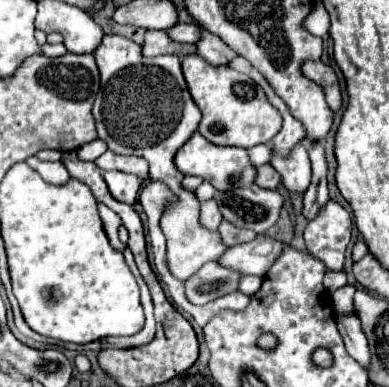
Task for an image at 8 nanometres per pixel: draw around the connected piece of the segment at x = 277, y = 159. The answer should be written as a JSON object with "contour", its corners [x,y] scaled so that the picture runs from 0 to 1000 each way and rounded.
{"contour":[[[763,370],[753,390],[733,406],[707,401],[692,416],[707,442],[722,452],[722,473],[743,499],[784,499],[799,473],[799,416],[789,401],[789,385]]]}

